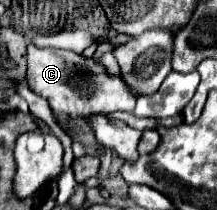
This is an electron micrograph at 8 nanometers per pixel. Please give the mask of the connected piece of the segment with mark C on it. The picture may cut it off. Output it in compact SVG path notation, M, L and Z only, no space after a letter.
M27 45L27 83L33 93L47 99L53 113L67 115L71 119L81 119L91 113L113 113L113 111L133 111L135 95L125 85L121 77L107 73L101 61L87 59L79 53L53 49L53 47L35 47Z

